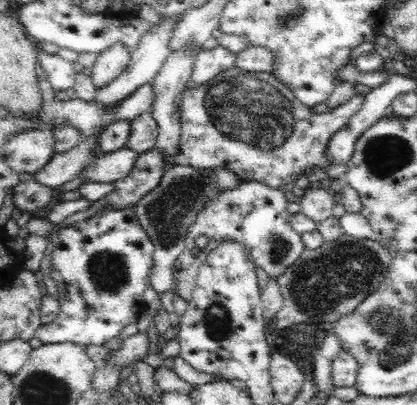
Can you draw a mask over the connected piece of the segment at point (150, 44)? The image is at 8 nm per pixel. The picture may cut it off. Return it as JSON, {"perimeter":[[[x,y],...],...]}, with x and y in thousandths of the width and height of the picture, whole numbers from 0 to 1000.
{"perimeter":[[[420,54],[376,59],[341,86],[309,163],[259,212],[235,220],[225,247],[266,269],[329,215],[362,202],[408,136],[400,101],[420,62]]]}

